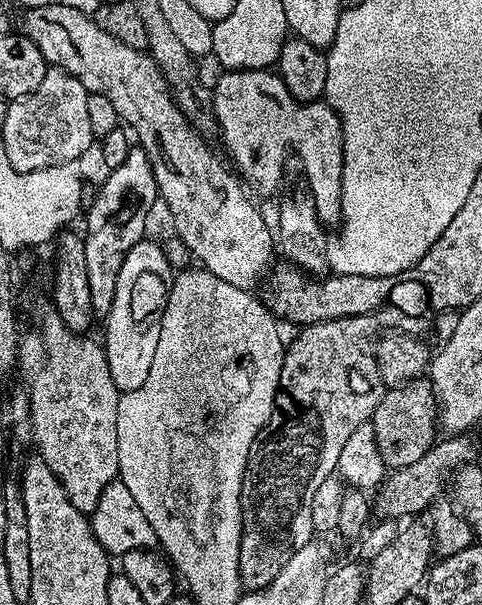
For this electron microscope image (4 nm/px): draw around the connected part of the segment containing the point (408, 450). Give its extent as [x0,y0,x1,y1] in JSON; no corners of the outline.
[371,379,439,470]

